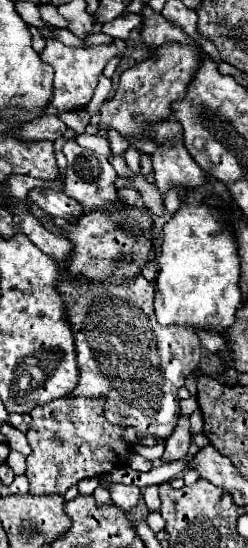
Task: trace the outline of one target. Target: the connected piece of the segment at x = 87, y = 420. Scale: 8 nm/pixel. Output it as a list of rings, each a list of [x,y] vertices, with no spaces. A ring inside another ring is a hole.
[[[64,396],[44,406],[36,406],[36,410],[32,410],[30,416],[32,416],[30,430],[26,432],[28,444],[32,448],[32,454],[26,456],[26,478],[30,482],[30,494],[36,494],[36,496],[60,494],[62,496],[66,494],[70,486],[78,484],[84,478],[102,476],[102,474],[114,472],[120,466],[128,466],[130,454],[132,454],[130,444],[124,440],[124,428],[114,426],[104,418],[104,400]]]

